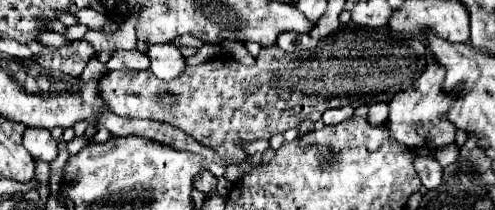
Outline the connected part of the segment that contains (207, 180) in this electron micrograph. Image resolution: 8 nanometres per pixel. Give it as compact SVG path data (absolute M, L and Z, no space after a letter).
M205 170L205 174L201 174L201 178L197 178L197 190L203 194L211 194L217 188L217 178Z

